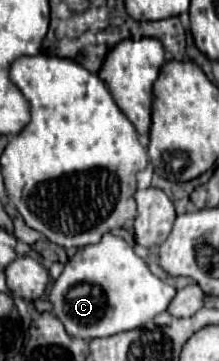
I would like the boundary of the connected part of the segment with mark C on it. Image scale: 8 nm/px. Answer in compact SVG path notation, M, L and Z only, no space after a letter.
M104 234L98 244L80 248L68 260L50 290L50 302L70 336L92 340L144 326L168 308L174 294L176 288L156 278L122 238Z

